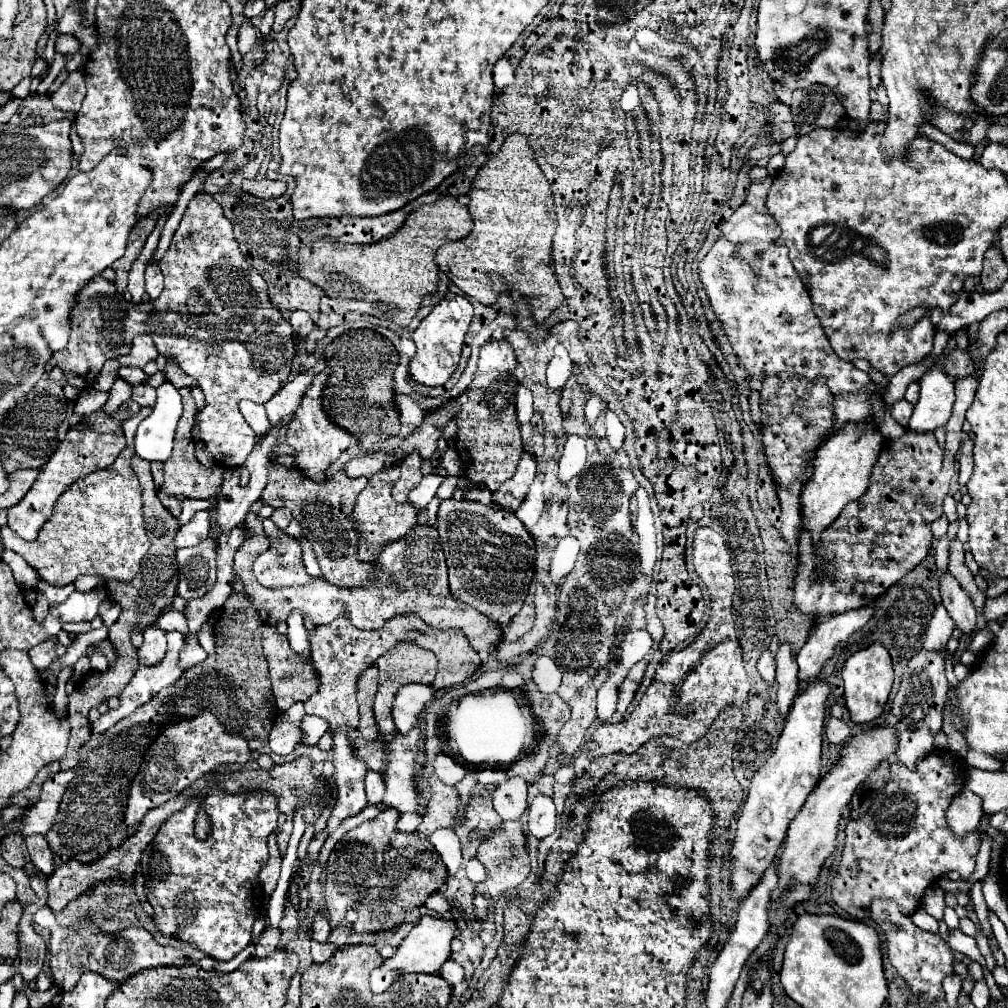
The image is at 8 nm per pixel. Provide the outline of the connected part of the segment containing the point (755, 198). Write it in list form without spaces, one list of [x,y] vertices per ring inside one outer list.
[[[767,176],[763,182],[753,182],[749,186],[747,200],[721,224],[721,238],[699,262],[699,278],[703,290],[709,298],[709,304],[717,320],[723,326],[725,336],[729,338],[729,344],[733,346],[737,364],[747,370],[749,378],[759,380],[763,380],[765,376],[789,378],[797,374],[807,378],[809,382],[817,382],[817,378],[823,376],[827,380],[831,394],[859,392],[869,382],[867,372],[857,370],[851,362],[845,362],[835,354],[819,318],[815,316],[810,295],[807,294],[801,278],[797,276],[795,268],[787,258],[785,246],[775,244],[781,236],[781,230],[777,222],[773,222],[773,216],[765,210],[765,198],[771,188],[771,180],[773,178]]]

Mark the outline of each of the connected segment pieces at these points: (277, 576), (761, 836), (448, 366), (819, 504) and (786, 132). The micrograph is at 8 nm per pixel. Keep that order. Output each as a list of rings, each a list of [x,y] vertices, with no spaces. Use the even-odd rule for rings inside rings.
[[[267,518],[263,526],[265,534],[271,538],[273,544],[273,548],[267,552],[267,570],[271,572],[267,580],[271,580],[271,588],[307,584],[311,576],[305,572],[301,554],[297,554],[301,552],[299,544],[291,536],[283,534],[271,518]]]
[[[809,682],[809,686],[797,694],[793,702],[793,710],[789,712],[787,724],[779,736],[775,754],[767,760],[767,764],[753,776],[743,812],[737,818],[737,834],[733,840],[733,848],[729,852],[731,874],[731,898],[735,902],[743,902],[749,896],[749,890],[761,880],[765,870],[775,860],[789,822],[797,816],[801,806],[805,804],[809,792],[821,778],[821,740],[823,740],[823,722],[825,722],[825,702],[831,692],[831,686],[825,682]]]
[[[447,294],[441,304],[433,308],[433,312],[421,320],[417,330],[413,332],[413,342],[417,346],[417,354],[409,362],[409,374],[417,384],[423,386],[443,386],[449,376],[455,372],[463,348],[465,332],[473,318],[473,306],[467,298],[459,294]]]
[[[847,424],[845,430],[831,436],[817,458],[813,460],[813,476],[805,482],[801,492],[801,524],[811,534],[811,542],[817,544],[821,532],[841,514],[847,502],[853,502],[869,488],[871,468],[875,466],[883,448],[883,436],[873,432],[873,424]]]
[[[773,102],[767,112],[767,124],[771,126],[771,140],[773,142],[783,142],[789,136],[795,136],[795,124],[793,124],[793,114],[789,106],[781,102]]]

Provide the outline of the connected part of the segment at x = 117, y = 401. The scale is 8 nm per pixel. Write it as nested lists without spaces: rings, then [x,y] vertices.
[[[119,378],[117,384],[109,390],[109,394],[111,394],[111,396],[109,396],[107,404],[103,406],[103,410],[105,410],[107,414],[115,414],[115,412],[119,410],[119,406],[131,398],[131,386],[129,386],[125,380]]]

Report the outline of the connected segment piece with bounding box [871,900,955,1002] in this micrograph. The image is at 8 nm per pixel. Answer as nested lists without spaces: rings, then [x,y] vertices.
[[[875,900],[871,904],[871,920],[881,928],[889,952],[889,960],[893,968],[905,978],[905,982],[911,986],[911,992],[915,1000],[919,1002],[941,1002],[945,1000],[941,980],[949,974],[953,974],[953,954],[943,942],[939,934],[929,934],[919,930],[909,916],[903,916],[897,902],[893,900]]]

